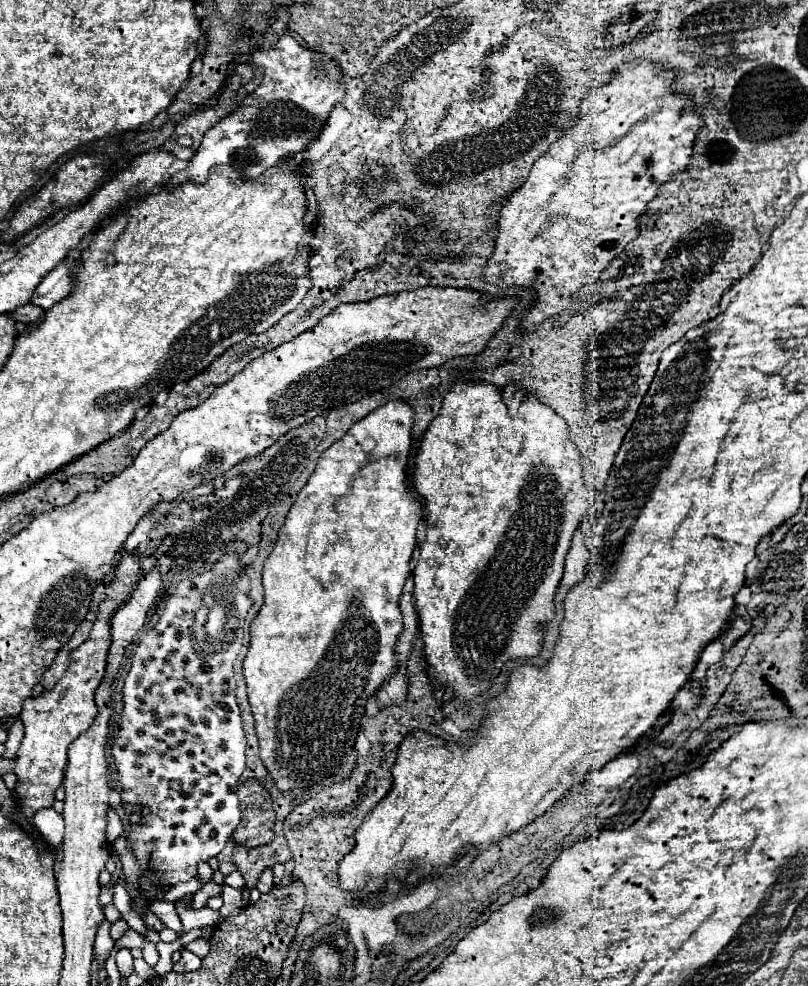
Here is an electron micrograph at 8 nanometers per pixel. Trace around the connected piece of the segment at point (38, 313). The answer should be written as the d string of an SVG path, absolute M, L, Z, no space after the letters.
M24 304L22 308L18 308L16 312L10 312L8 316L12 316L16 322L24 322L24 324L30 324L30 322L38 322L42 318L42 310L38 310L38 306L34 308L32 304Z

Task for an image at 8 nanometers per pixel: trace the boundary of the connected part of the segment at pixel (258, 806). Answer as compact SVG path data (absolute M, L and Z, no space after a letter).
M248 780L238 786L238 800L242 810L242 822L234 830L232 840L244 842L244 846L262 846L274 838L274 810L268 792L258 780Z

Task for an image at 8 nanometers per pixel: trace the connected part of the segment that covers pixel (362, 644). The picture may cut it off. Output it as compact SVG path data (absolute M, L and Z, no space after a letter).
M388 402L376 408L374 412L370 412L360 422L356 422L342 440L338 440L326 452L322 452L314 474L310 476L308 484L298 494L298 500L288 512L288 518L278 534L278 542L264 564L262 578L264 578L266 596L264 596L264 604L258 616L250 624L250 646L244 658L242 670L246 678L250 710L256 720L256 734L260 740L260 760L264 762L270 778L274 780L280 792L310 790L312 786L318 786L324 778L332 776L340 768L340 764L344 762L344 758L352 752L356 744L356 736L360 732L360 726L366 714L366 708L364 708L366 702L380 690L382 684L390 682L390 678L398 672L400 662L396 658L396 644L404 628L398 600L400 600L404 582L410 574L410 560L416 548L416 530L418 530L418 524L422 522L422 504L416 500L416 494L408 486L406 462L408 462L410 444L412 444L412 438L408 438L408 430L412 430L412 410L408 410L408 406L404 406L402 402Z

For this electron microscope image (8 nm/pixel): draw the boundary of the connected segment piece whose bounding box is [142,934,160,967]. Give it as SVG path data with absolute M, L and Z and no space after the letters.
M142 934L142 938L144 938L144 946L142 946L142 958L144 958L144 960L150 964L150 966L154 967L160 958L156 945L150 942L150 940L148 940L144 934Z

